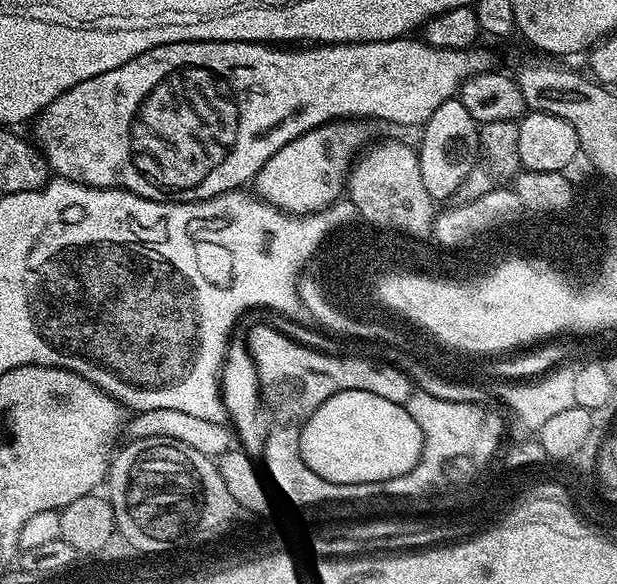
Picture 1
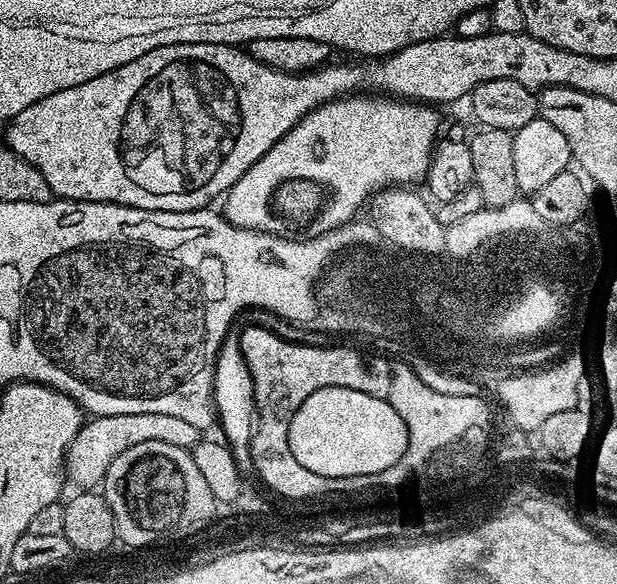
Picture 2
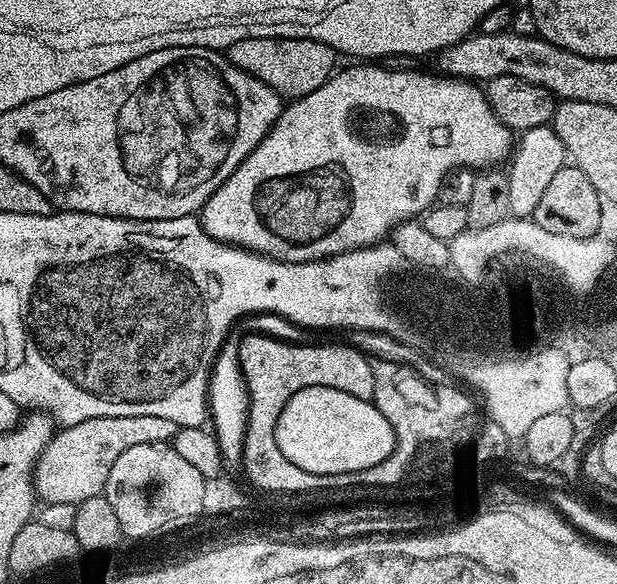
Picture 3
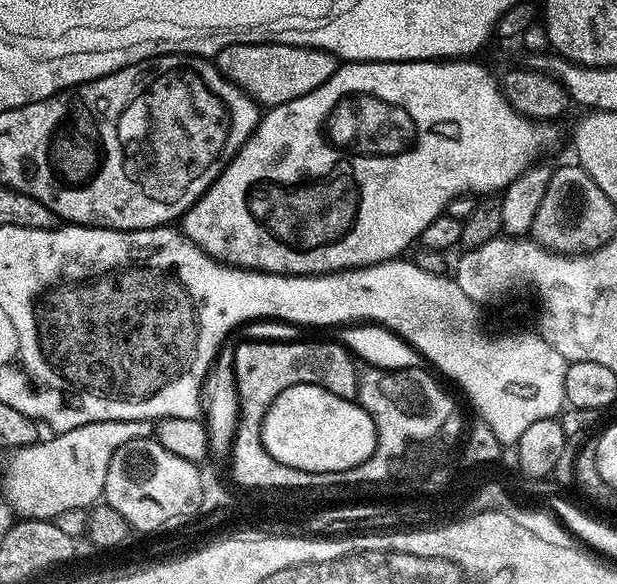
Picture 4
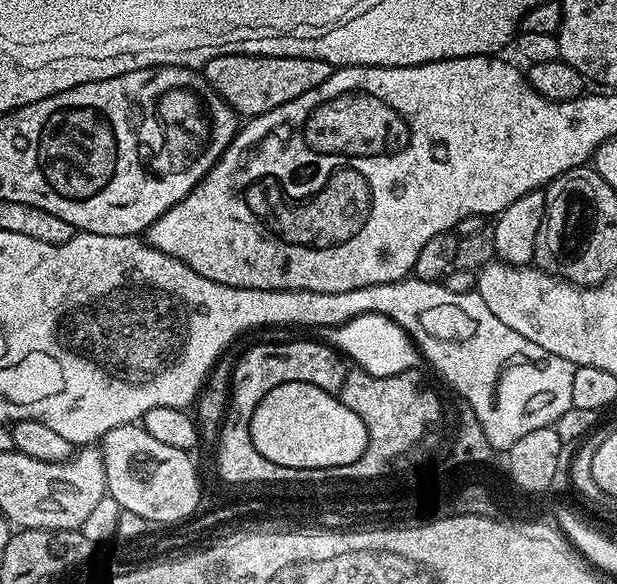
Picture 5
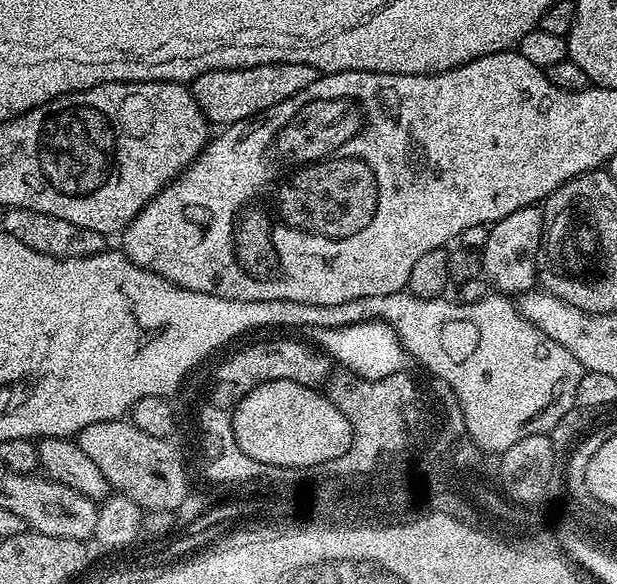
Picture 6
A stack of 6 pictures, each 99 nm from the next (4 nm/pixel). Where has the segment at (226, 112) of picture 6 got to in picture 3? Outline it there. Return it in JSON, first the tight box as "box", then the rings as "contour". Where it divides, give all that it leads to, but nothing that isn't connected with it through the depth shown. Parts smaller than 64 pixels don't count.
{"box":[226,38,338,100],"contour":[[[246,38],[232,43],[226,55],[243,72],[250,73],[288,100],[313,93],[324,85],[336,70],[338,60],[332,47],[314,39]]]}

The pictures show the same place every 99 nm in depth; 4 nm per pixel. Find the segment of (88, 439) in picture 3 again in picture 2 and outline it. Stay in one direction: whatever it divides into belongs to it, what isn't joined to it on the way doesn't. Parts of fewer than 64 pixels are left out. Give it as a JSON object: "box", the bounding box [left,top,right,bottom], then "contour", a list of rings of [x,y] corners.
{"box":[63,414,201,490],"contour":[[[114,414],[113,416],[92,416],[88,421],[81,423],[78,434],[68,444],[68,450],[64,453],[63,471],[73,480],[80,490],[88,490],[99,485],[104,479],[106,470],[122,450],[130,450],[130,446],[138,446],[138,442],[170,442],[170,446],[191,449],[197,440],[201,439],[201,429],[190,426],[190,422],[182,418],[173,418],[171,414]]]}

